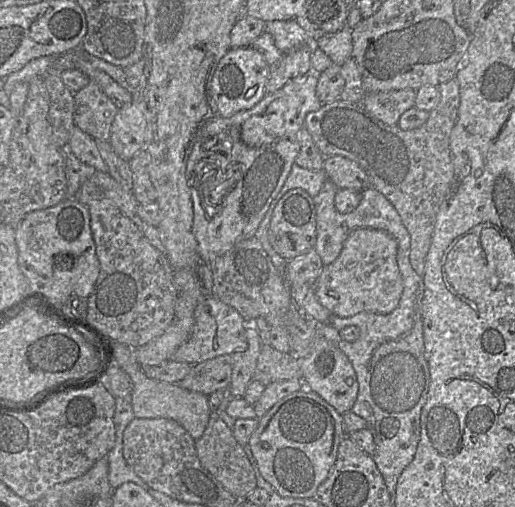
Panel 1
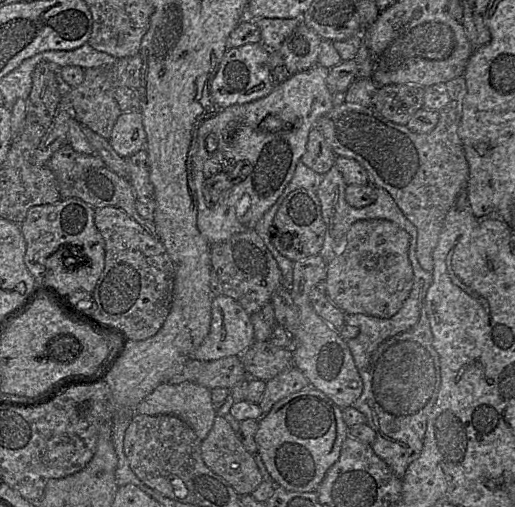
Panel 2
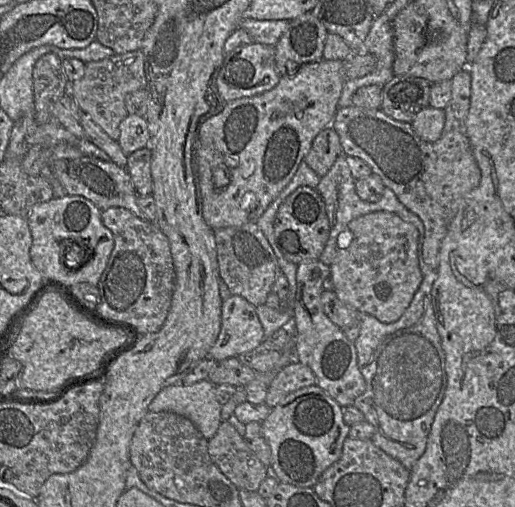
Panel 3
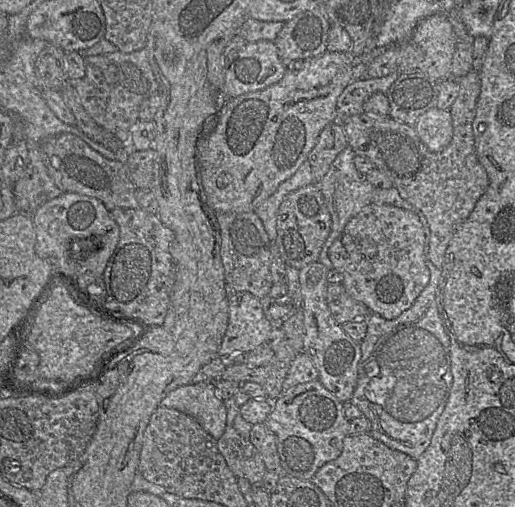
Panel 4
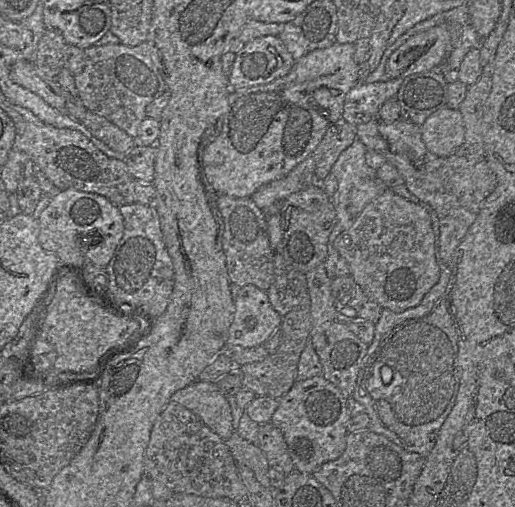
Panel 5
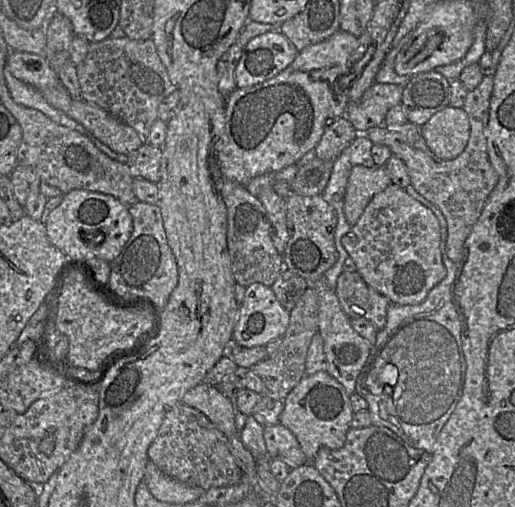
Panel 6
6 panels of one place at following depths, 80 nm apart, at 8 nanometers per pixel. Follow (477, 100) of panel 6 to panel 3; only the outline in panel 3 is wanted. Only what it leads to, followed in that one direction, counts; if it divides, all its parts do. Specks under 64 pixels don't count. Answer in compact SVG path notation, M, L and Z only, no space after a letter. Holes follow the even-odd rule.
M468 67L451 79L451 90L451 99L444 108L444 128L441 137L435 142L421 139L411 123L397 121L381 109L365 109L355 105L338 108L331 123L339 136L342 153L366 162L384 186L420 219L424 227L422 258L433 270L438 269L442 241L462 200L481 181L481 172L466 128L471 97Z

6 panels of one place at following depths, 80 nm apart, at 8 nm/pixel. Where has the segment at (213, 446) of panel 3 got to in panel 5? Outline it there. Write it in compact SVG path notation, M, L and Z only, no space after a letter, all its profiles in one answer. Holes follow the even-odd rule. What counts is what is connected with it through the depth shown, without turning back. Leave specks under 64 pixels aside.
M235 431L225 442L236 464L243 464L250 468L257 481L263 487L271 488L268 478L270 467L262 450L253 443L243 439Z

